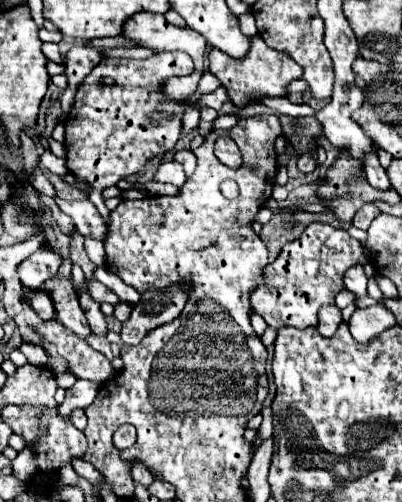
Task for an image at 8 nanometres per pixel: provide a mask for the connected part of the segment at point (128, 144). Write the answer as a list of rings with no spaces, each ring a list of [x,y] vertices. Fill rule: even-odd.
[[[180,51],[158,52],[148,60],[108,58],[78,86],[74,106],[64,122],[66,166],[78,182],[88,186],[88,198],[98,210],[104,208],[104,188],[140,172],[150,158],[174,150],[182,130],[182,106],[188,100],[162,94],[162,86],[172,76],[188,76],[193,71],[192,58]],[[106,78],[114,80],[114,84],[104,84]]]

